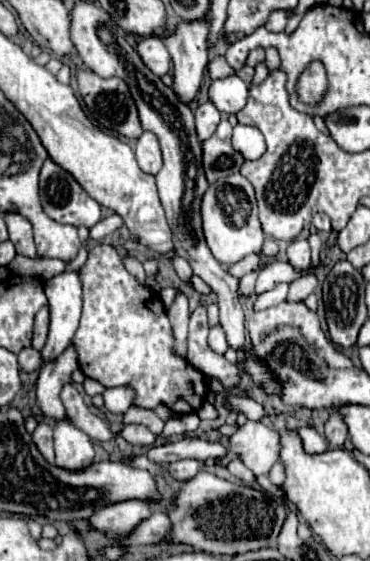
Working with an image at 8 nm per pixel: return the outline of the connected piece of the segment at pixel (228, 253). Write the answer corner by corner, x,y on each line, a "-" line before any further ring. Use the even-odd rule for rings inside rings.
228,175
212,183
202,199
204,237
212,255
226,265
242,261
250,253
260,253
264,245
264,231
258,221
258,207
252,185
240,175

